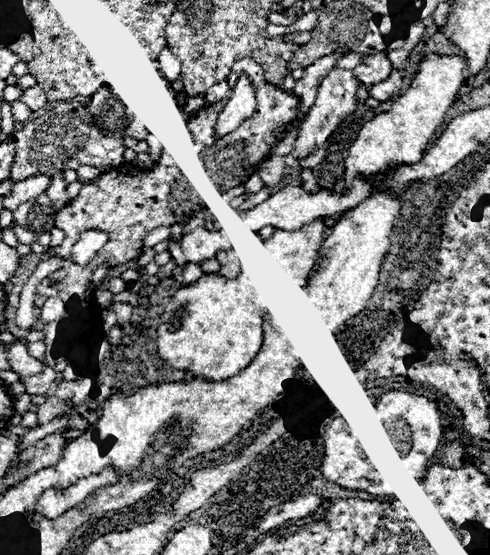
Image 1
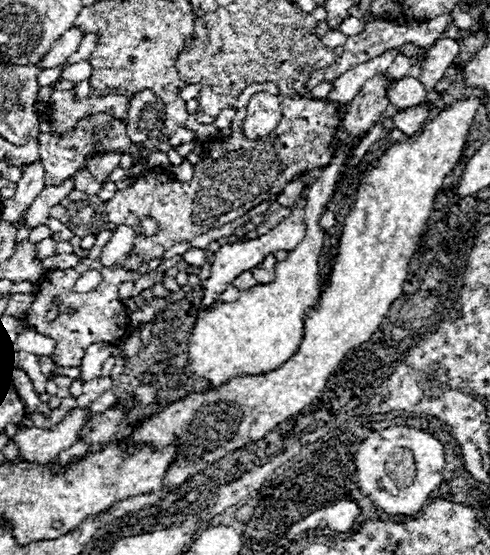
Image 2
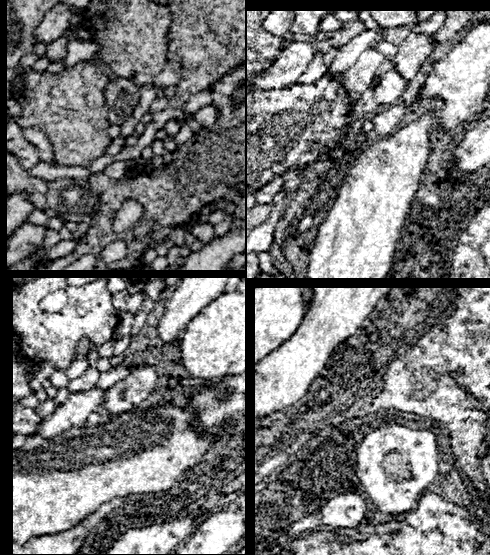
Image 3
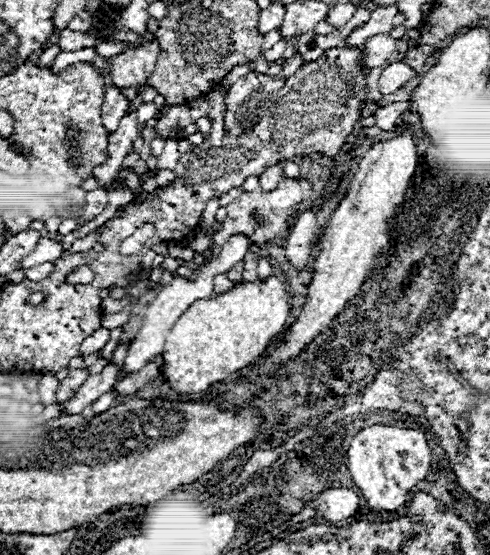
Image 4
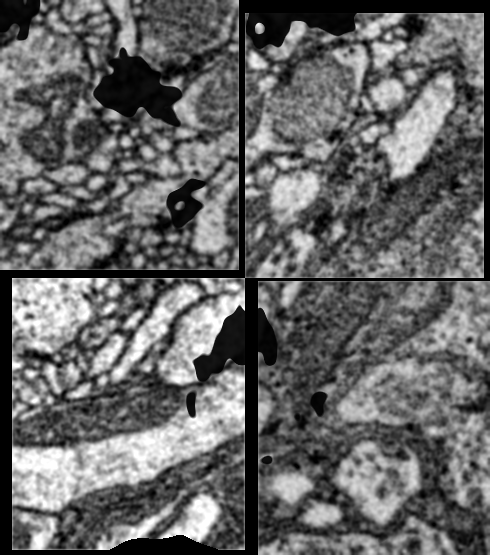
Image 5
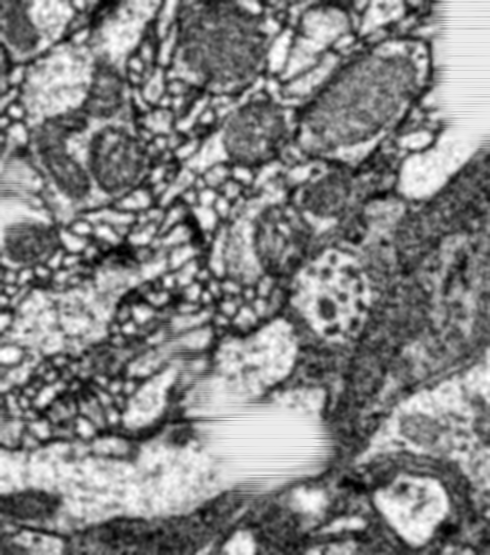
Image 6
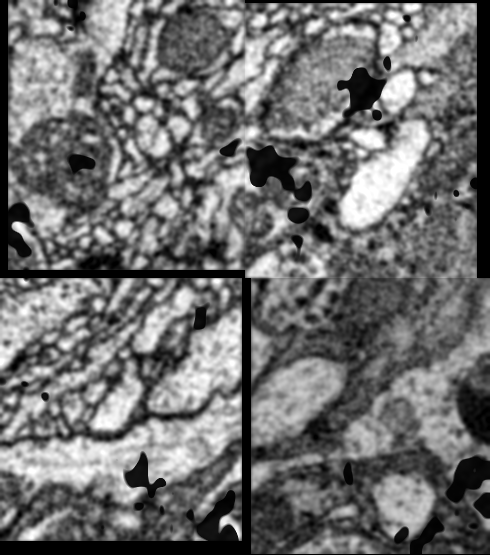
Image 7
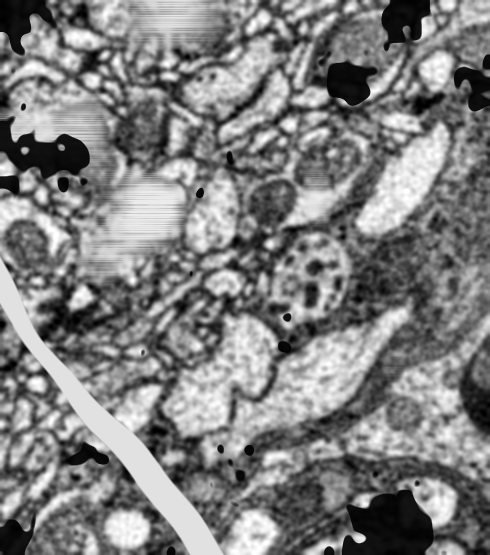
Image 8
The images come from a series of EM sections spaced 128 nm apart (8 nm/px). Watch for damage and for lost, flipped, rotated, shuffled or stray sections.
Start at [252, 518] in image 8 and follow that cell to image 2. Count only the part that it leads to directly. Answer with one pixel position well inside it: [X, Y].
[215, 545]

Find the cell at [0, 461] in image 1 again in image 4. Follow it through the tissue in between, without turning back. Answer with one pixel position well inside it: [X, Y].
[93, 388]

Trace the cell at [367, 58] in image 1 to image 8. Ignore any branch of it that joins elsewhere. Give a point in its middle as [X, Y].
[434, 73]

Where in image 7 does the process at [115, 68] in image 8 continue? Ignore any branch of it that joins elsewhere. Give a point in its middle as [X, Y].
[144, 105]

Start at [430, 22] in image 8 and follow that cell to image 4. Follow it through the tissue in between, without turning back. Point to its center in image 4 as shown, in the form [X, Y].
[375, 52]

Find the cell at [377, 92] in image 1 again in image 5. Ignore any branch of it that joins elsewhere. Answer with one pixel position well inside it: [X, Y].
[369, 136]

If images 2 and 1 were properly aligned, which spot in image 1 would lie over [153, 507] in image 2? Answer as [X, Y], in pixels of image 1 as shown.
[128, 506]

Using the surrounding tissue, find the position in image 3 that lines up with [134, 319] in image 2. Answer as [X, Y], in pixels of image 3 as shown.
[126, 309]

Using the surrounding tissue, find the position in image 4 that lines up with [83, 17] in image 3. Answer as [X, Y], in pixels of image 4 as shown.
[76, 25]

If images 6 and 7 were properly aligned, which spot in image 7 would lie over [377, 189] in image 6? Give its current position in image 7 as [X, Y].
[338, 183]

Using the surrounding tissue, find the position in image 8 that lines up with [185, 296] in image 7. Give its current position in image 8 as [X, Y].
[210, 288]

